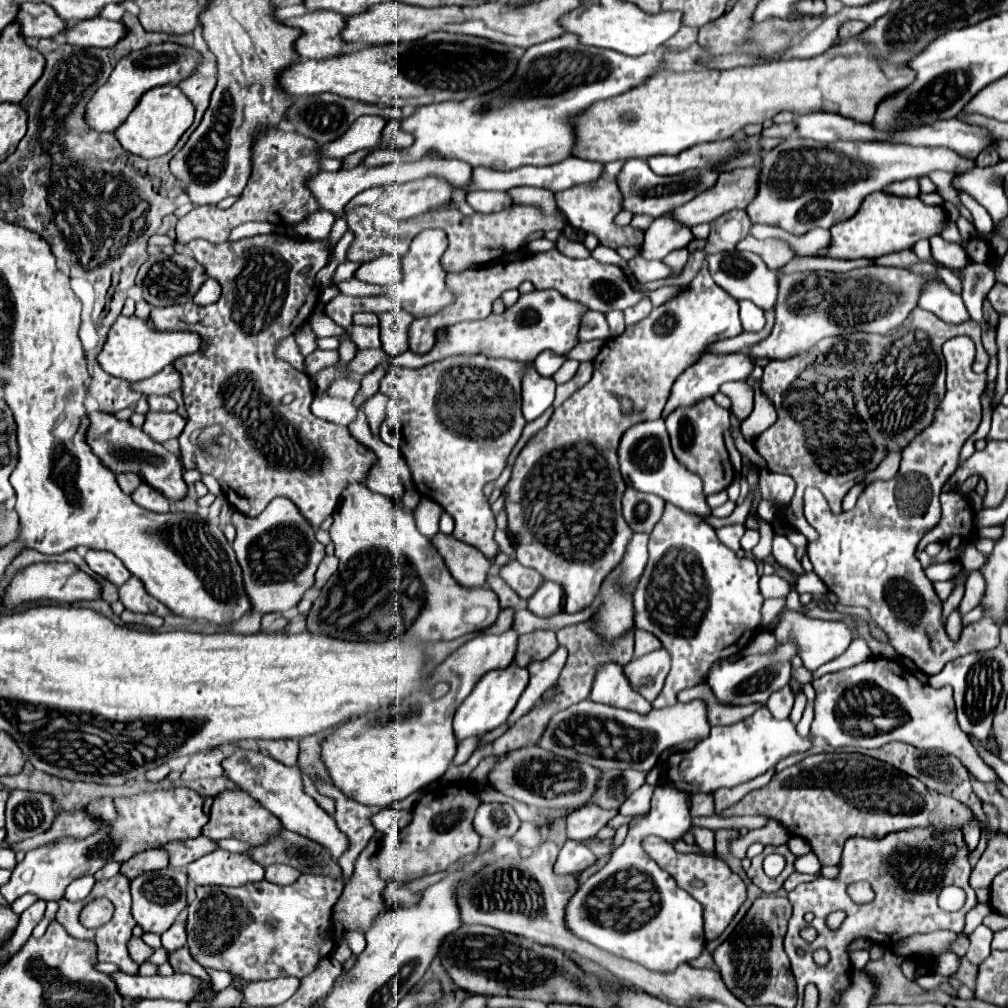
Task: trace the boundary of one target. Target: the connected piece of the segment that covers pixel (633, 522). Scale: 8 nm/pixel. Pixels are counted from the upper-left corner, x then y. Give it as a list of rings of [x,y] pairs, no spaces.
[[[626,488],[622,496],[622,514],[634,532],[652,532],[662,516],[664,504],[660,496]]]

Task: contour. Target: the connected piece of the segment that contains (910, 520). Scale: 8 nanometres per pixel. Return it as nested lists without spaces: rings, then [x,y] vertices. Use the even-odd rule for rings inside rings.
[[[956,336],[944,344],[944,358],[946,358],[946,372],[948,372],[946,396],[942,398],[942,402],[934,414],[934,422],[916,440],[912,440],[910,446],[904,450],[900,470],[892,480],[888,480],[888,482],[876,480],[876,482],[868,484],[864,488],[864,492],[860,494],[856,508],[850,512],[842,512],[842,514],[830,512],[828,502],[820,494],[820,490],[806,488],[806,492],[804,492],[804,516],[810,522],[810,526],[814,526],[818,532],[818,538],[808,544],[808,554],[810,554],[814,572],[822,578],[822,582],[828,586],[828,590],[834,592],[840,598],[840,602],[848,604],[848,606],[864,606],[864,574],[874,574],[876,576],[876,596],[888,596],[888,604],[896,604],[896,618],[872,618],[872,620],[888,634],[890,645],[902,656],[910,658],[928,676],[940,672],[950,660],[954,660],[958,656],[964,656],[970,652],[992,650],[1000,644],[998,624],[992,622],[988,616],[964,626],[958,642],[950,640],[950,636],[946,634],[944,622],[942,622],[942,600],[938,598],[932,582],[926,578],[926,574],[916,558],[918,542],[940,520],[942,510],[940,510],[938,496],[940,496],[944,482],[958,468],[960,448],[978,430],[980,420],[982,420],[980,394],[986,388],[986,374],[972,372],[974,354],[976,354],[974,342],[968,336]]]

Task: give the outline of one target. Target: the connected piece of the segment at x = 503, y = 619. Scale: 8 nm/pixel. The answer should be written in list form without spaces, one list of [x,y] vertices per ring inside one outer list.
[[[504,608],[504,610],[500,612],[498,620],[494,622],[494,626],[490,626],[490,628],[484,630],[484,632],[486,632],[486,634],[502,634],[502,632],[506,632],[506,630],[514,624],[514,614],[516,614],[514,608]]]

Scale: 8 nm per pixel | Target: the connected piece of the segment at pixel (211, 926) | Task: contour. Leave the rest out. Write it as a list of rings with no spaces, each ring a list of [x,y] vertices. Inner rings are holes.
[[[302,874],[290,886],[276,886],[268,880],[240,888],[196,886],[196,898],[188,904],[188,948],[194,960],[206,968],[226,970],[244,980],[274,980],[280,976],[304,978],[312,974],[322,958],[334,952],[336,938],[332,938],[332,906],[342,894],[344,882]]]

